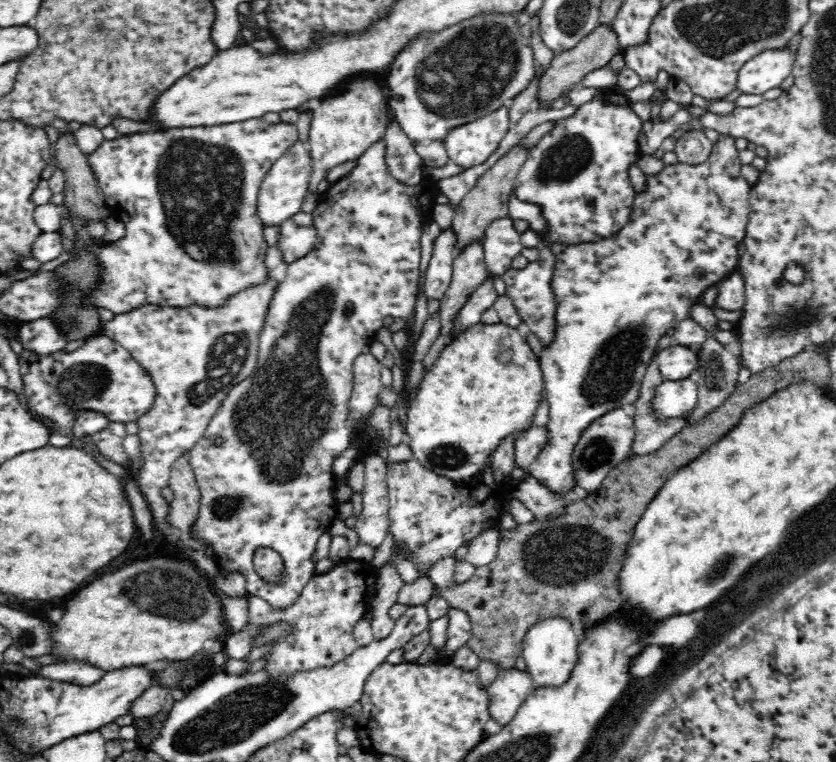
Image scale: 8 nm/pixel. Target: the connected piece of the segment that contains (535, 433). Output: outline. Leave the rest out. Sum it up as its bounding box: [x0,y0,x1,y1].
[515,425,548,470]

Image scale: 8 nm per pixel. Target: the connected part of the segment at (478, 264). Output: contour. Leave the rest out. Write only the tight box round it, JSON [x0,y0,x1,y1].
[422,242,487,371]

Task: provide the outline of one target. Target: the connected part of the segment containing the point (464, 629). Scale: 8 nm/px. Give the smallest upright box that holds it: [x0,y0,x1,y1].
[438,607,471,662]

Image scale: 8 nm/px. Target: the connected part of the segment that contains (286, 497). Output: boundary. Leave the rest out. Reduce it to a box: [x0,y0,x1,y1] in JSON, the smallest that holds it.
[188,140,442,611]

